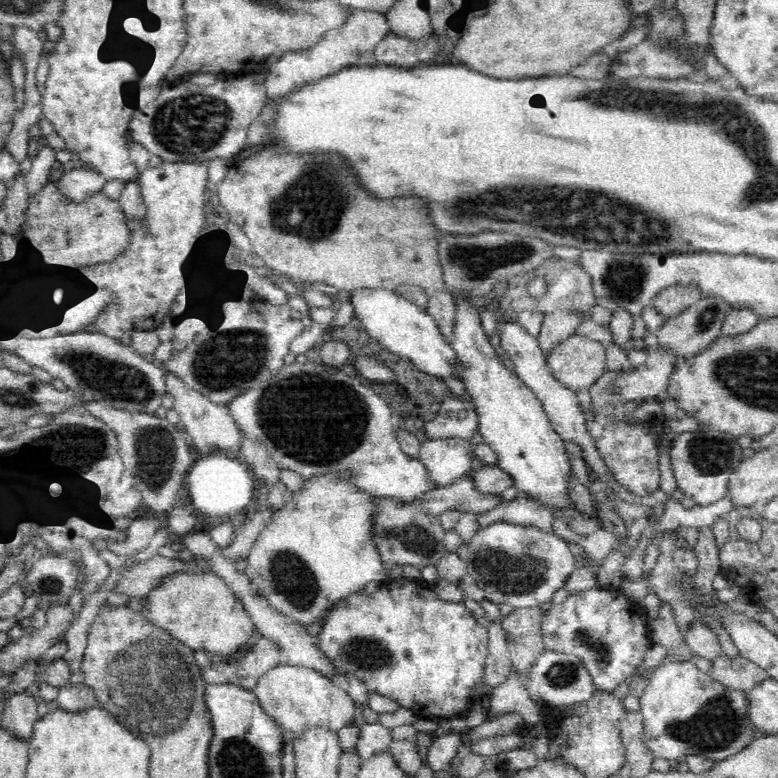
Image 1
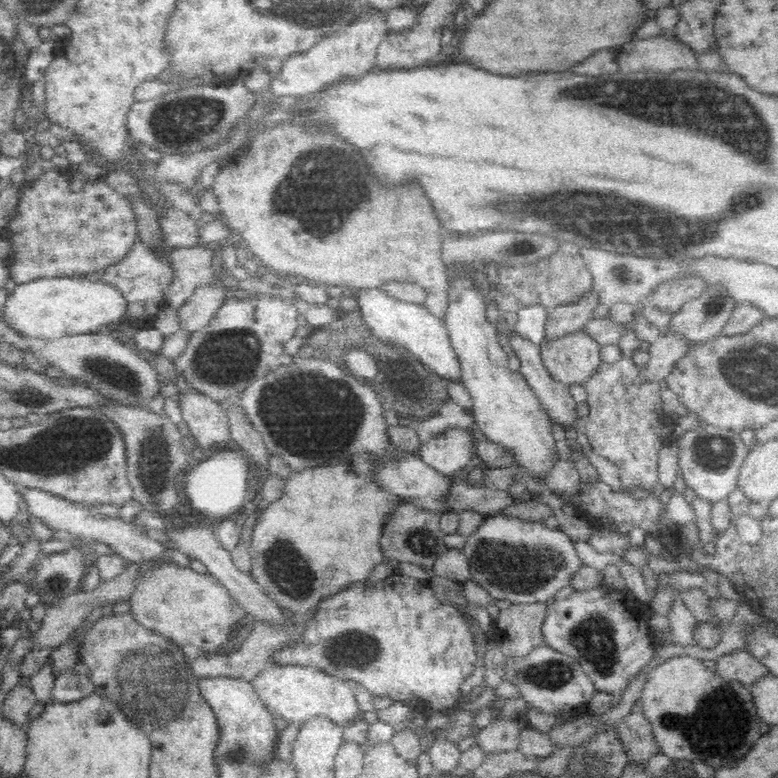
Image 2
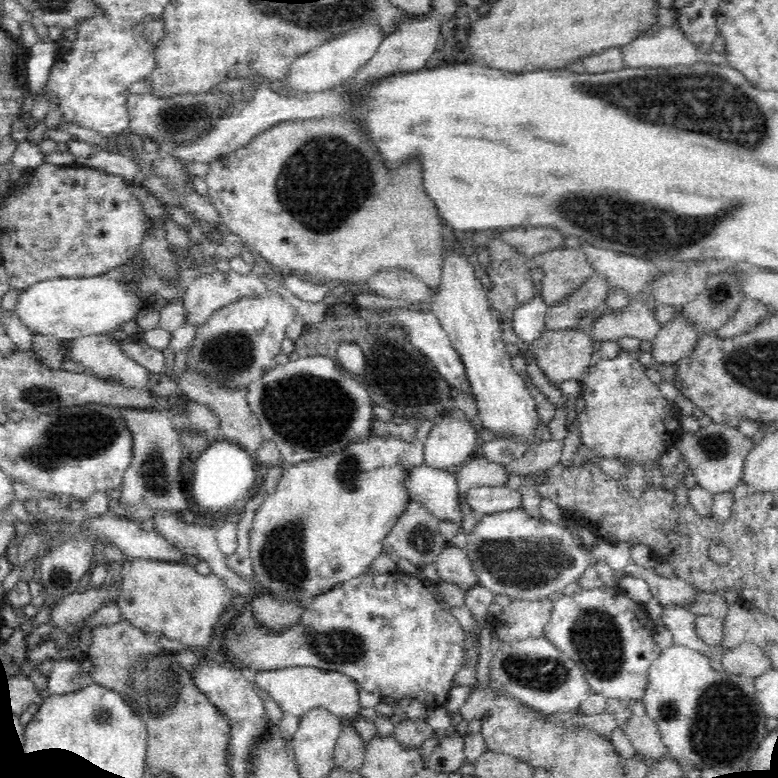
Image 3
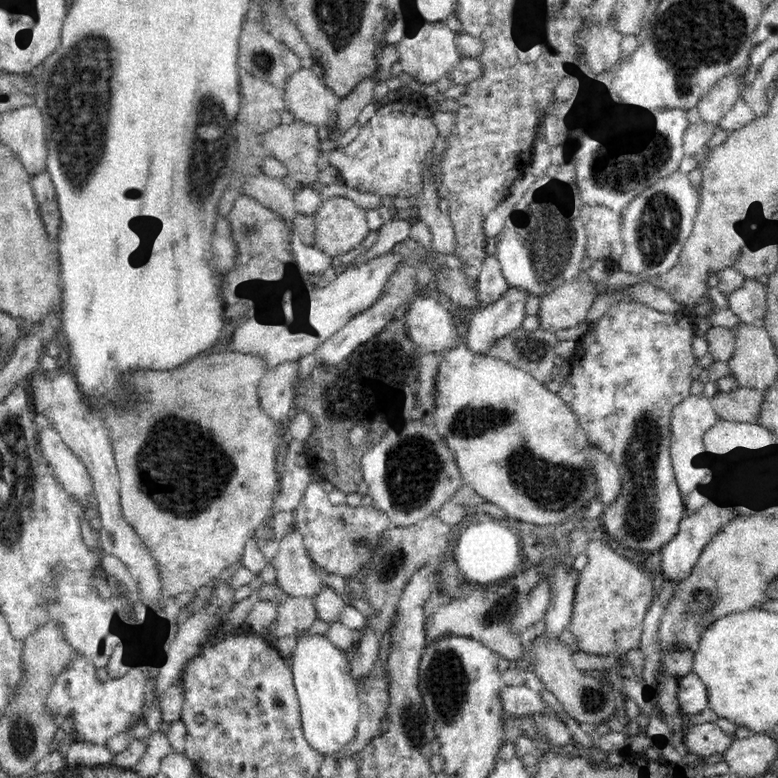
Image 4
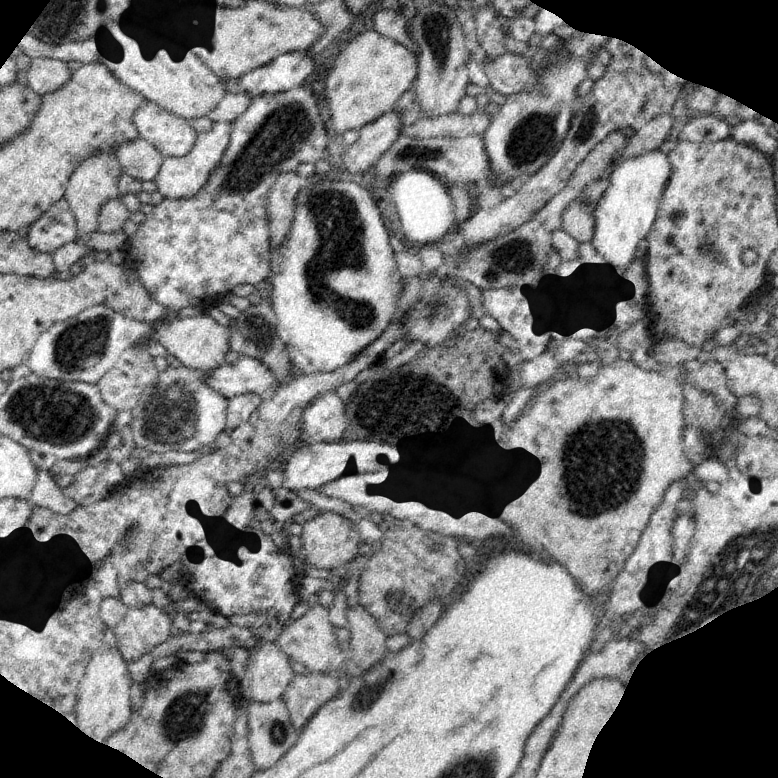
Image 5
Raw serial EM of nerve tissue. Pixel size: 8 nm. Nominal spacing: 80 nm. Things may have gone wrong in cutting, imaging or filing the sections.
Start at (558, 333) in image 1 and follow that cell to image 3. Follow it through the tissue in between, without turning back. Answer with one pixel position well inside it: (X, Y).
(593, 292)

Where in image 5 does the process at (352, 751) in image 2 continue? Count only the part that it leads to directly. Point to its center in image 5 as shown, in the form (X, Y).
(137, 159)

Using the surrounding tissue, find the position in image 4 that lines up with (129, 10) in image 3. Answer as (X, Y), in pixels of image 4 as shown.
(29, 674)

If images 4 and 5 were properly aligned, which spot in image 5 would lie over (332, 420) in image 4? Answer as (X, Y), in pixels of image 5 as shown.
(453, 402)

